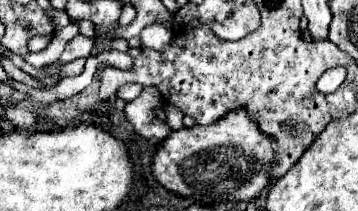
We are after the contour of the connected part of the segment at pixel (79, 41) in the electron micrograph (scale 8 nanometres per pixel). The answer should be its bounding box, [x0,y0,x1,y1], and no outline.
[56,33,98,65]

